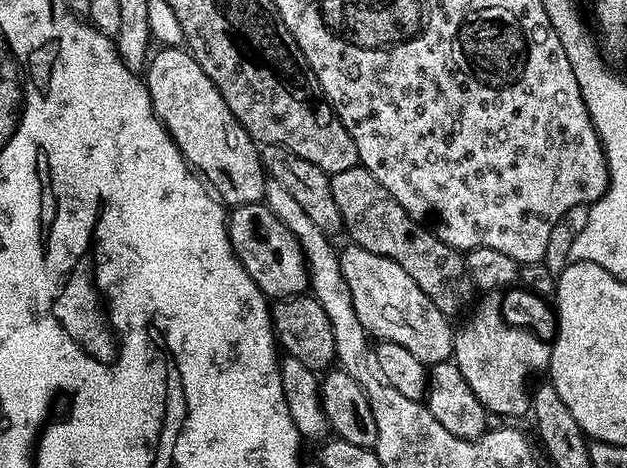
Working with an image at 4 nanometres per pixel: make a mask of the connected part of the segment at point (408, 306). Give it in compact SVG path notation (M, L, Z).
M354 246L342 249L339 252L339 261L341 274L345 274L345 282L349 286L349 294L353 294L353 310L357 310L357 318L361 318L361 326L367 331L368 337L376 341L397 342L397 346L405 346L409 354L414 354L422 364L428 366L452 359L455 340L452 321L444 316L441 310L437 310L433 302L429 302L425 290L421 290L421 286L417 286L417 282L413 282L413 278L409 278L409 274L405 274L401 266L397 266L397 262Z

